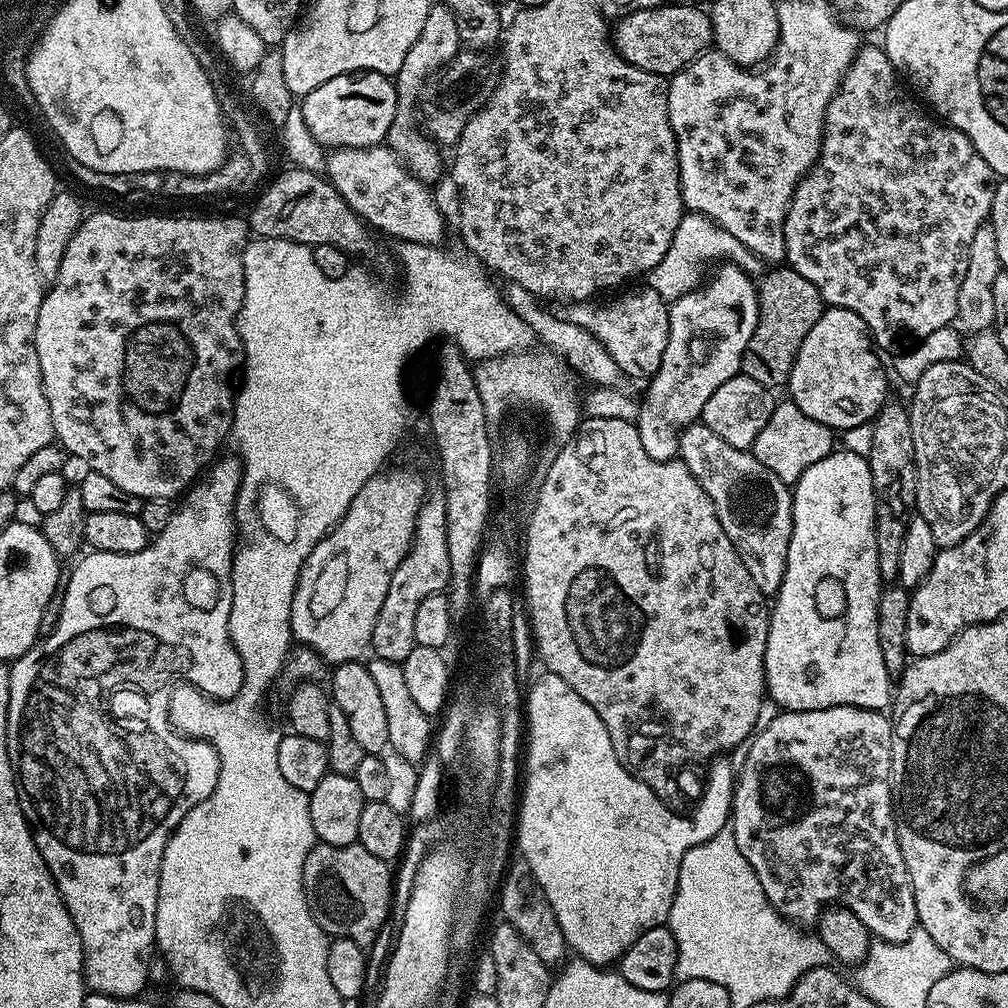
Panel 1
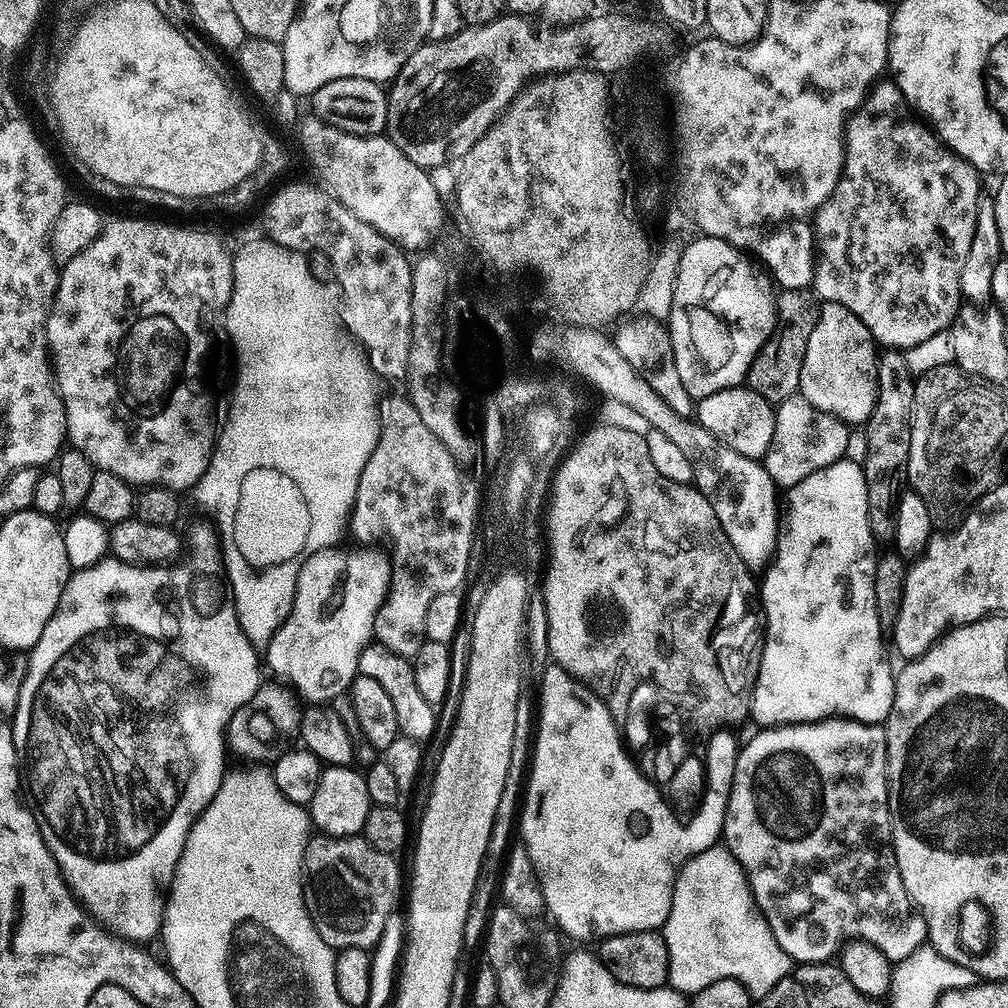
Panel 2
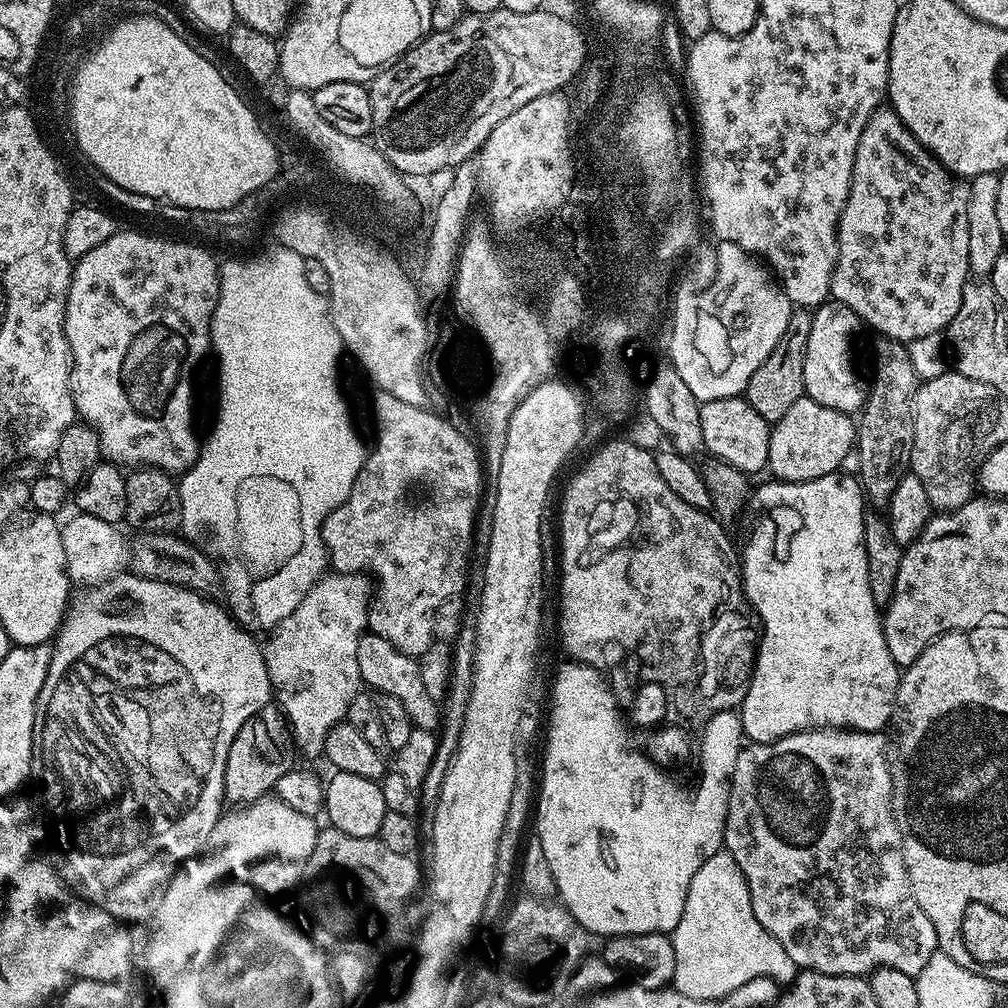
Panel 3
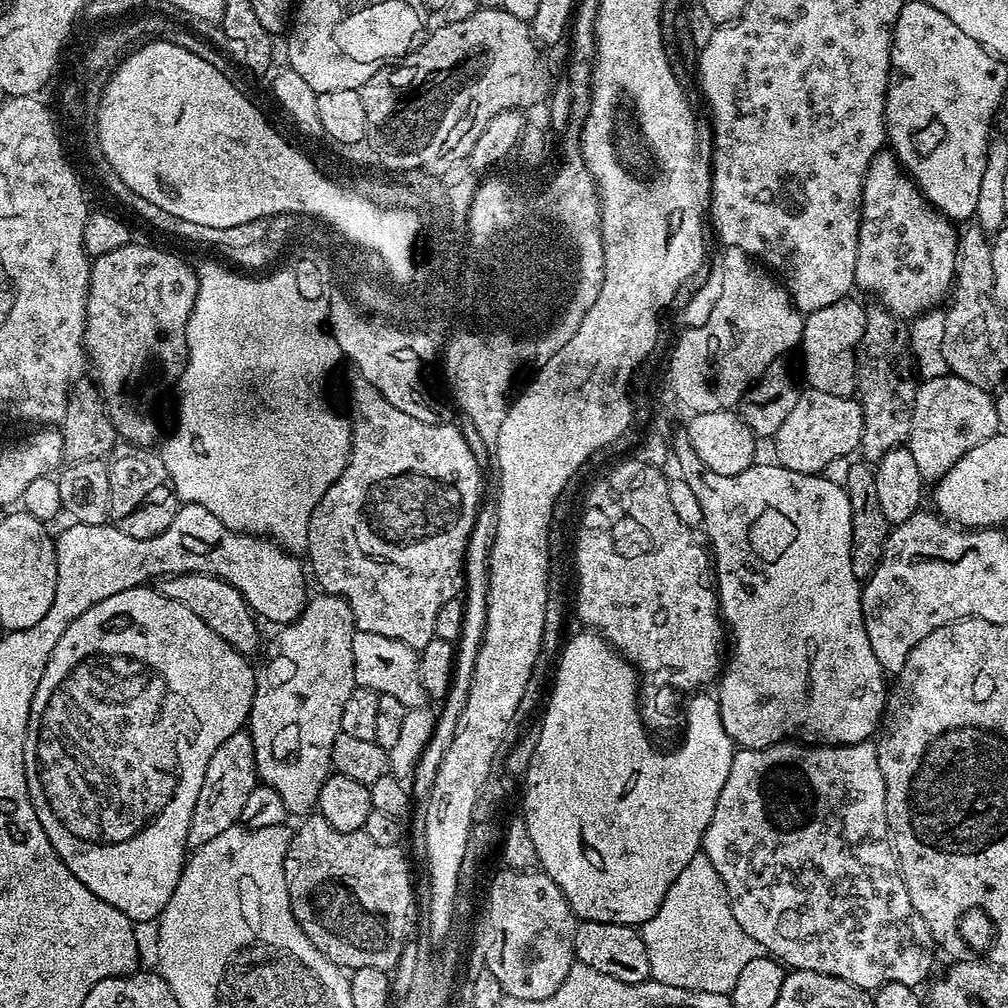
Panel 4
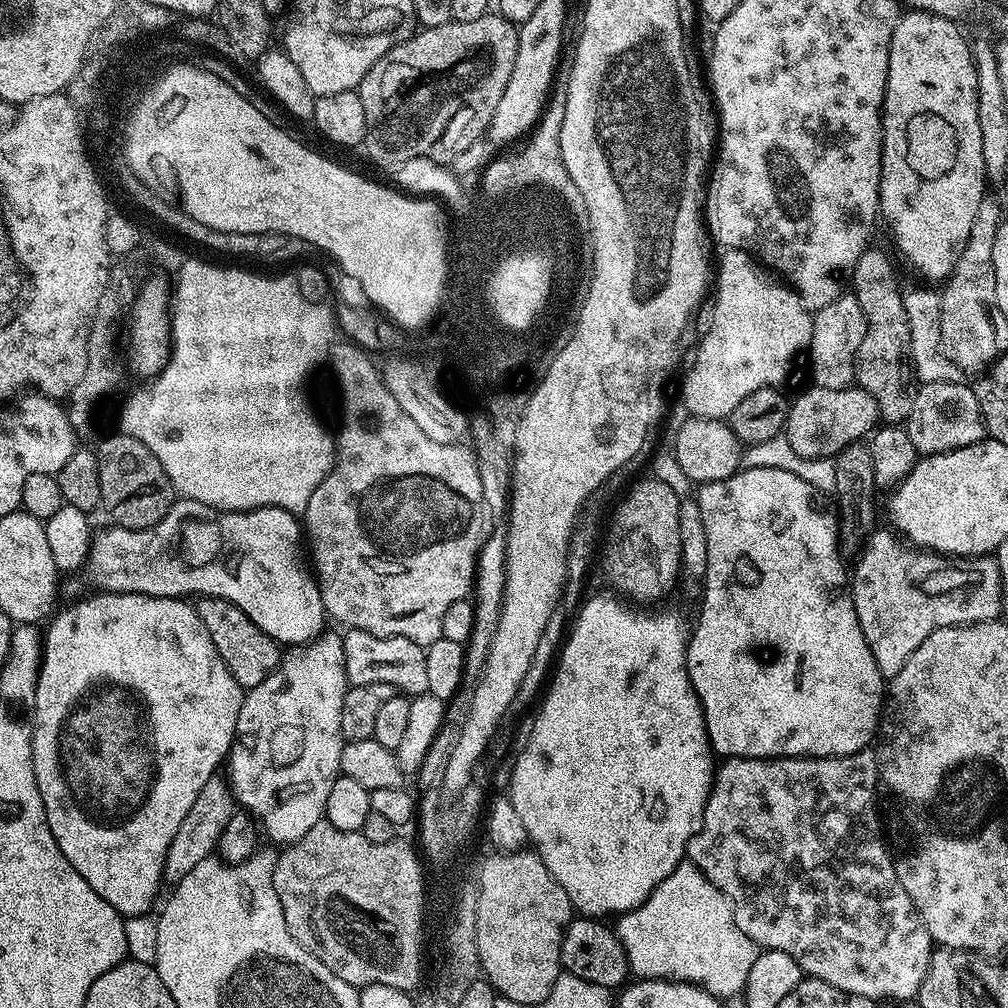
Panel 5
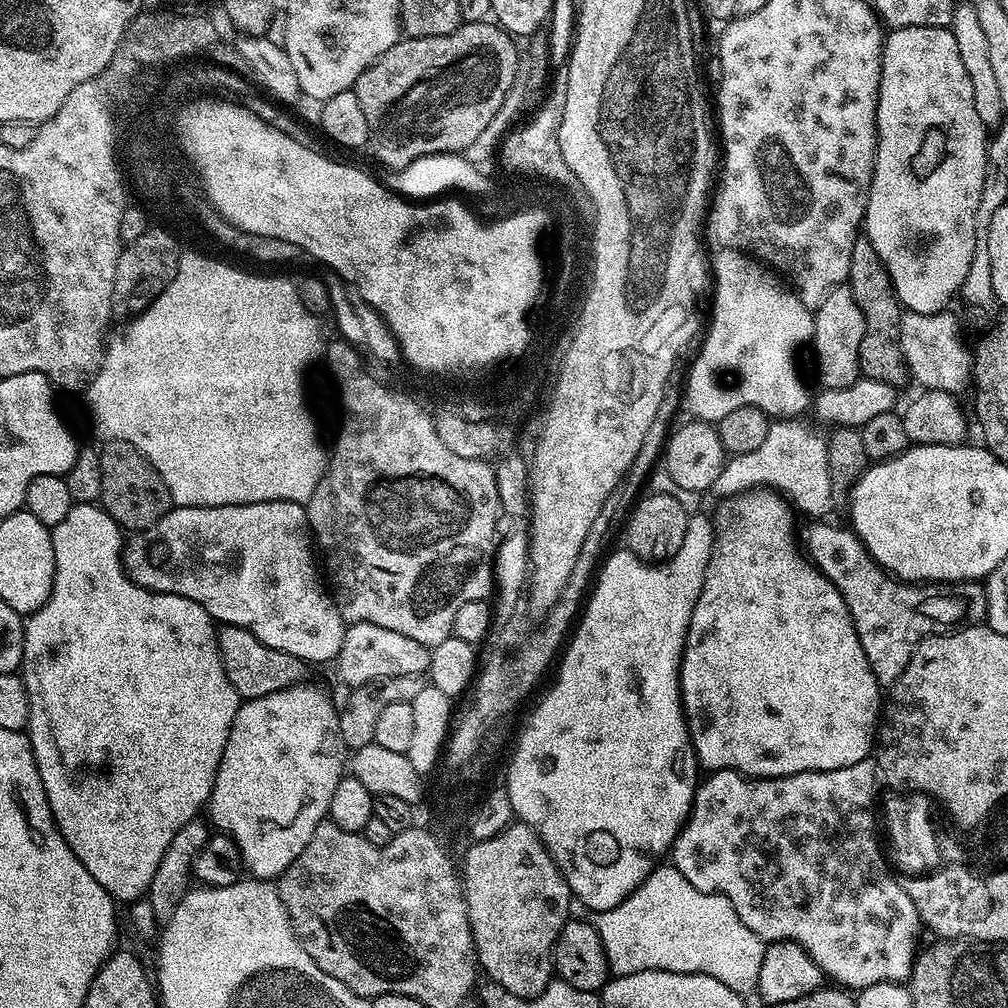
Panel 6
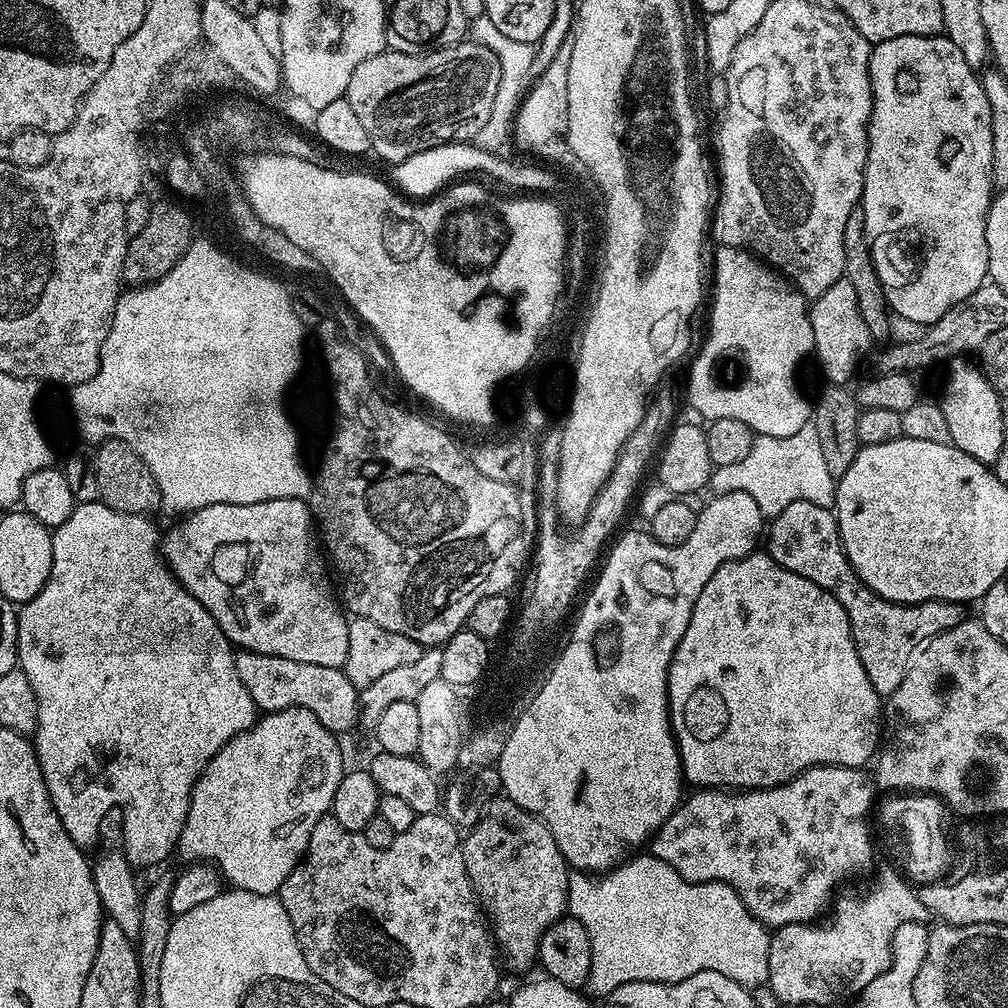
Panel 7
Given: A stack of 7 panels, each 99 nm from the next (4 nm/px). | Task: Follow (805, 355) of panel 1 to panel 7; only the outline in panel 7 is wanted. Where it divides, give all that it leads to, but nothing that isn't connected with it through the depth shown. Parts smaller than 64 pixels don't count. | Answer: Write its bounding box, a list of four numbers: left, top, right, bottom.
[808,278,873,386]

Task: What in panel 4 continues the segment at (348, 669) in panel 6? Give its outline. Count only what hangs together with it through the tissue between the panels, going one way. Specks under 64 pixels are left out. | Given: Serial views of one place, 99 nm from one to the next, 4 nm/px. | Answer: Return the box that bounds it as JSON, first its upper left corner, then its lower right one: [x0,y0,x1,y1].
[352,630,429,709]

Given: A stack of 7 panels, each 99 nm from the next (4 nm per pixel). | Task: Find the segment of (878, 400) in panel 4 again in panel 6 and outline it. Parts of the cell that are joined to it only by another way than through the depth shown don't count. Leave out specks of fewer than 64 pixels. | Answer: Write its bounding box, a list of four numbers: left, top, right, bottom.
[847,234,910,390]

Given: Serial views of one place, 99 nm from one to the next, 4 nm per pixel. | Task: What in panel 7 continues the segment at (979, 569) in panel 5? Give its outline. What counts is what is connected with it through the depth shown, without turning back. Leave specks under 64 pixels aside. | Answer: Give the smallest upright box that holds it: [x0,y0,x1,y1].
[766,501,966,698]

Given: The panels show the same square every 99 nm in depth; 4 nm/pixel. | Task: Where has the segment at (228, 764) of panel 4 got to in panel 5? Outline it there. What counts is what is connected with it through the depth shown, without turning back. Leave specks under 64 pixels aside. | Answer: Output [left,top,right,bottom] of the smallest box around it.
[163,774,234,886]

